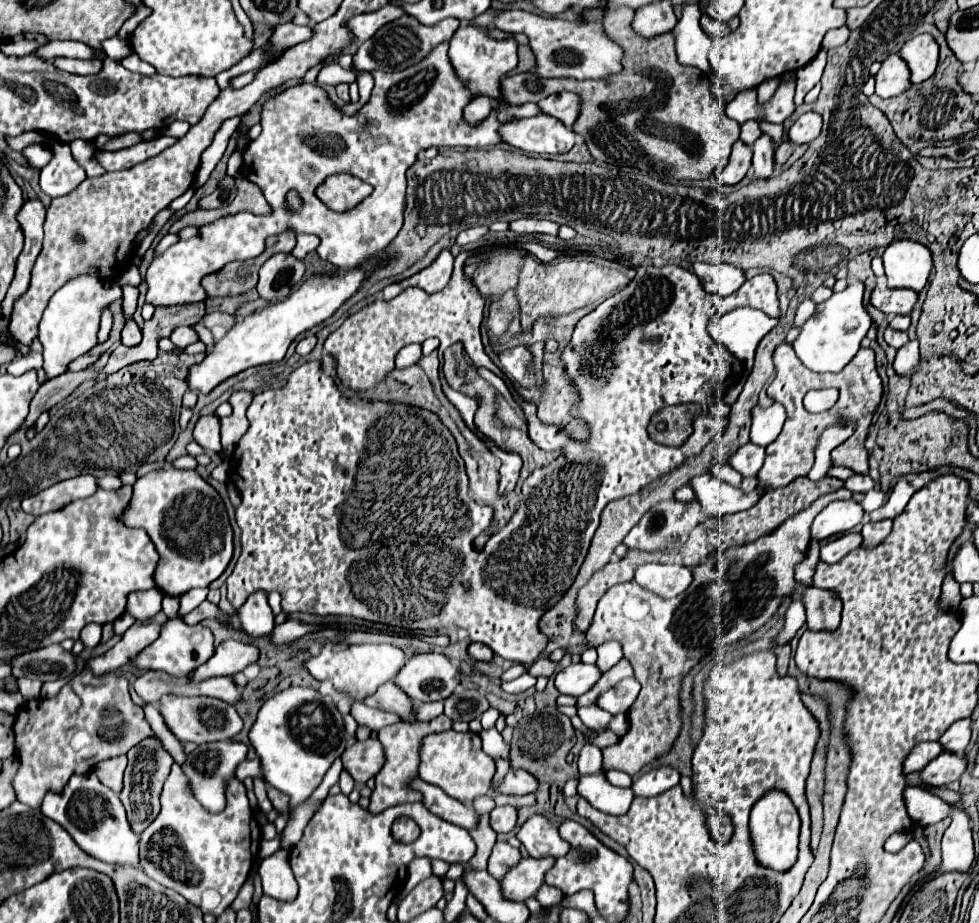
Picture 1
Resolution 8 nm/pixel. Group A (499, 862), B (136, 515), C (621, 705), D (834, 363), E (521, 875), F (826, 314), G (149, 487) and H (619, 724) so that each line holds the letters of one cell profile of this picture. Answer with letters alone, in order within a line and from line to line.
A
B G
C
D F
E
H

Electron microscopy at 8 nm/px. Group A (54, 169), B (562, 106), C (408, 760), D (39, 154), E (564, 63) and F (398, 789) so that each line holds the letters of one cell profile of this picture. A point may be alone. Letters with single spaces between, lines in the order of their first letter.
A
B
C F
D
E

